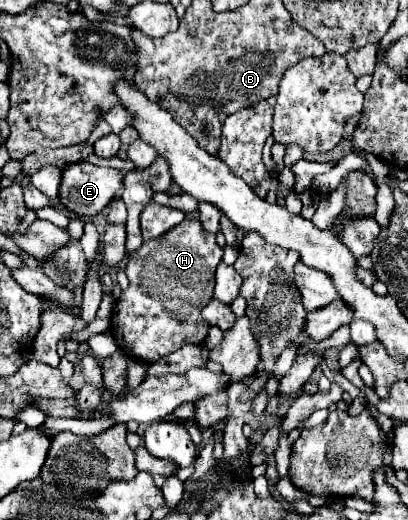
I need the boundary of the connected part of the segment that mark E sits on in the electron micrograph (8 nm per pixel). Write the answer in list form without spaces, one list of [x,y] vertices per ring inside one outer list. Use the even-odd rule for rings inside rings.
[[[88,161],[72,163],[72,165],[62,169],[62,181],[60,181],[58,197],[60,197],[60,203],[68,211],[76,213],[82,219],[90,219],[90,217],[98,215],[114,199],[114,195],[122,187],[122,179],[124,179],[124,175],[120,171],[116,171],[116,169],[96,167],[96,165],[90,165]]]

